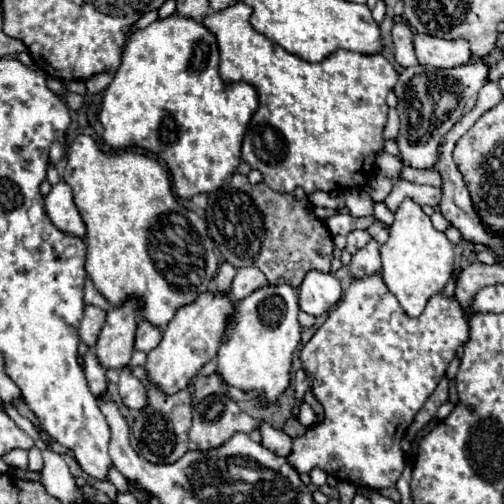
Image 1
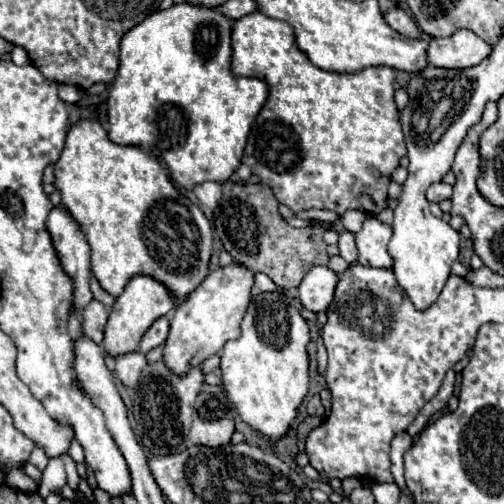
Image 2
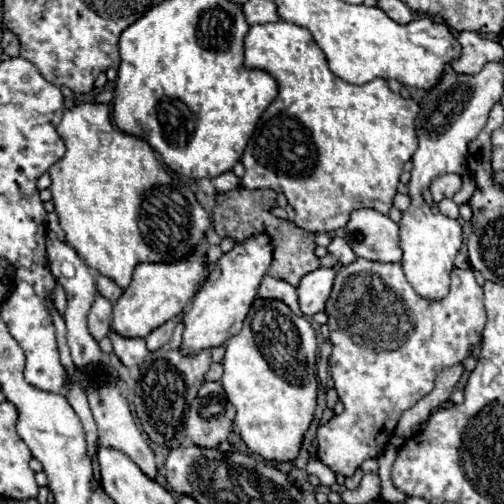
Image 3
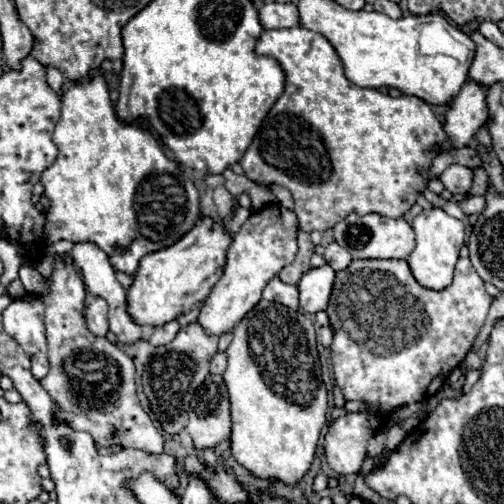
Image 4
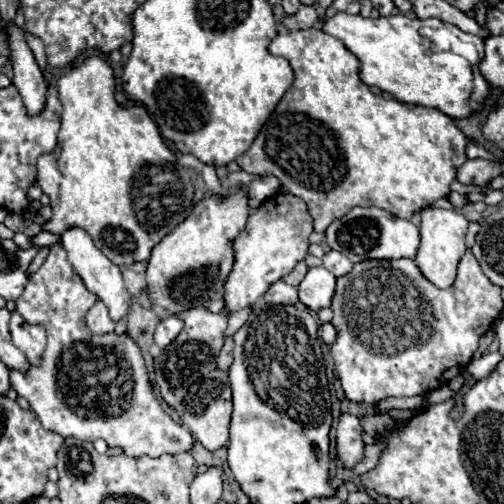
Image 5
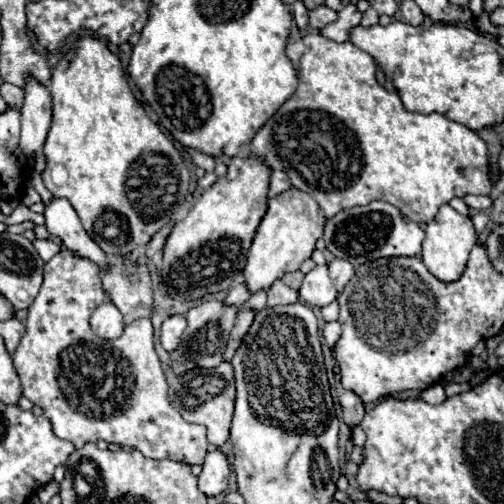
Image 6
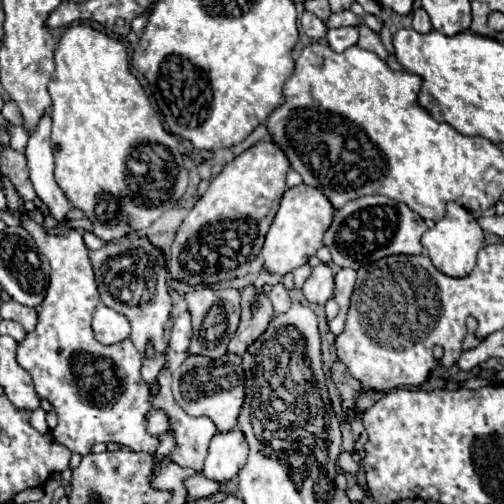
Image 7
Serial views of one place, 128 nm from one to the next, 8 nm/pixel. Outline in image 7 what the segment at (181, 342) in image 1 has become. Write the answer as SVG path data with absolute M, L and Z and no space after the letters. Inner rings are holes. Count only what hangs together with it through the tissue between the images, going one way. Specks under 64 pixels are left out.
M306 184L288 188L280 200L280 208L270 224L264 246L260 250L264 270L270 274L288 274L294 272L298 266L306 264L308 258L314 256L316 250L322 246L322 238L332 224L332 216L334 208L332 204L328 204L328 198L318 188L308 188Z

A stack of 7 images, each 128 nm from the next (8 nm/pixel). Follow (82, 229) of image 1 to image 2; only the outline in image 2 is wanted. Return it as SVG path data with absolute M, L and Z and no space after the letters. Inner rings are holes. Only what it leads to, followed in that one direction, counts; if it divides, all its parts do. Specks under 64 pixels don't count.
M64 204L52 208L48 216L48 232L68 276L74 282L74 304L84 308L92 300L90 280L90 248L80 224L72 218Z

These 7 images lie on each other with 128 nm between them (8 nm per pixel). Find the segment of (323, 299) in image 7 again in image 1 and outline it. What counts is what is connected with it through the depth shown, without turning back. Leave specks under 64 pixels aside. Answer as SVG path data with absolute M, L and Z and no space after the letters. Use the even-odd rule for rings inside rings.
M312 270L300 284L298 294L300 294L300 308L310 316L320 316L340 300L342 288L332 274Z

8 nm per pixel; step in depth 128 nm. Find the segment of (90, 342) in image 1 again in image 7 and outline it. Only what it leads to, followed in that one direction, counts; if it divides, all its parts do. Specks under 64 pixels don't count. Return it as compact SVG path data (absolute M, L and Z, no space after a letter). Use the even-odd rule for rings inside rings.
M100 304L94 312L92 330L96 334L96 340L102 344L116 344L130 336L130 324L128 324L126 316L118 314L116 310L112 310L104 304Z

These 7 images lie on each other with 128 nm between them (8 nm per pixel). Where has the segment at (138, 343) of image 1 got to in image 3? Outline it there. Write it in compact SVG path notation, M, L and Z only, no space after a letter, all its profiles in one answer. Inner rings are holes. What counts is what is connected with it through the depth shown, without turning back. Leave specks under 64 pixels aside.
M168 320L168 322L164 322L162 326L158 326L156 330L152 330L152 332L148 334L148 338L146 338L148 350L154 352L154 350L166 346L168 340L170 340L170 336L172 336L172 332L174 332L174 328L176 328L176 322L174 322L174 320Z

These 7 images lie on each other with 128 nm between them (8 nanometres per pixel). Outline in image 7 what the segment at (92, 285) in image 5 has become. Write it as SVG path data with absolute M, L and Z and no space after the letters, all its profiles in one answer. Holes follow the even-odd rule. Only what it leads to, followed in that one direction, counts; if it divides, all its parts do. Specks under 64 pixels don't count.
M44 114L38 120L34 132L30 132L30 136L28 136L24 156L26 156L28 168L30 168L30 180L34 184L38 198L48 206L50 216L62 224L62 222L68 222L68 212L72 210L72 206L54 180L50 124L52 124L50 114Z

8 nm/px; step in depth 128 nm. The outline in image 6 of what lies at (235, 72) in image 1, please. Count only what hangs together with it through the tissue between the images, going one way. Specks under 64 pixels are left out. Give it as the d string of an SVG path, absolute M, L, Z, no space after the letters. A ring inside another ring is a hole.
M308 32L304 34L300 40L296 42L288 42L286 46L286 56L292 60L296 72L298 72L298 88L296 92L278 108L278 112L258 130L258 134L252 138L252 142L248 144L248 154L252 158L264 160L272 170L280 170L284 174L288 174L290 182L294 188L308 192L322 208L326 218L336 216L342 210L354 208L354 206L364 206L370 204L372 200L382 200L388 202L392 206L396 206L406 218L410 218L412 222L430 222L432 216L438 212L438 208L442 204L448 204L454 196L464 196L464 194L484 194L488 196L494 180L488 176L488 148L484 144L482 138L478 138L470 128L448 120L444 114L418 114L418 112L408 112L402 106L402 100L396 92L388 92L386 88L382 88L376 82L376 62L372 60L372 56L368 56L366 52L360 52L360 48L356 48L352 42L334 42L324 38L320 32Z

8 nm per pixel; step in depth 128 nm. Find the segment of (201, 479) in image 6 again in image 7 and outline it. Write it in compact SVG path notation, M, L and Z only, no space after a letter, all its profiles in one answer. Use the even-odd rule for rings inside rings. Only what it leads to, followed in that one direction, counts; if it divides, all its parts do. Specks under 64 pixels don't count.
M238 430L216 434L210 442L202 474L208 480L228 482L240 472L246 456L248 456L248 444L244 444L244 436L240 436Z

